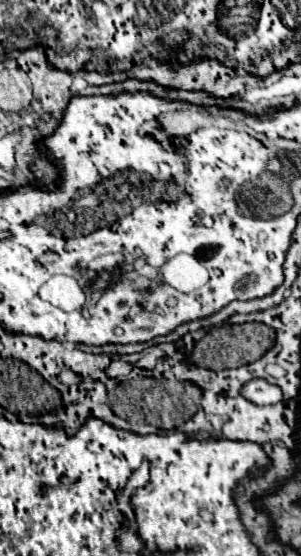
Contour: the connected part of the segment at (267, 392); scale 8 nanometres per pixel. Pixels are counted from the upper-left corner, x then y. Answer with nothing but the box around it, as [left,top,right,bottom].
[242,379,282,405]

